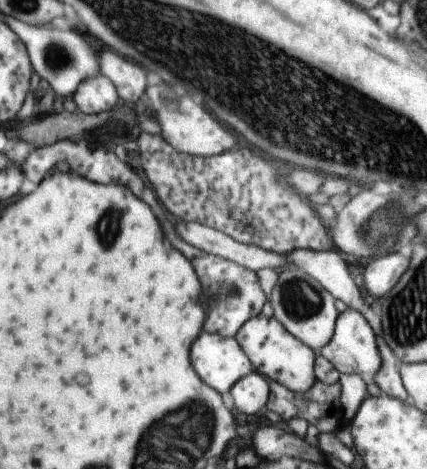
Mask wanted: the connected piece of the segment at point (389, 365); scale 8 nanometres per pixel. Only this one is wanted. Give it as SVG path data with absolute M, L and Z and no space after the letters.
M377 335L376 342L380 348L383 363L376 375L369 380L373 380L379 391L383 391L389 397L400 398L404 402L408 401L407 391L403 389L403 384L401 383L399 361L393 356L392 351L389 351L389 347L385 345L381 335Z

